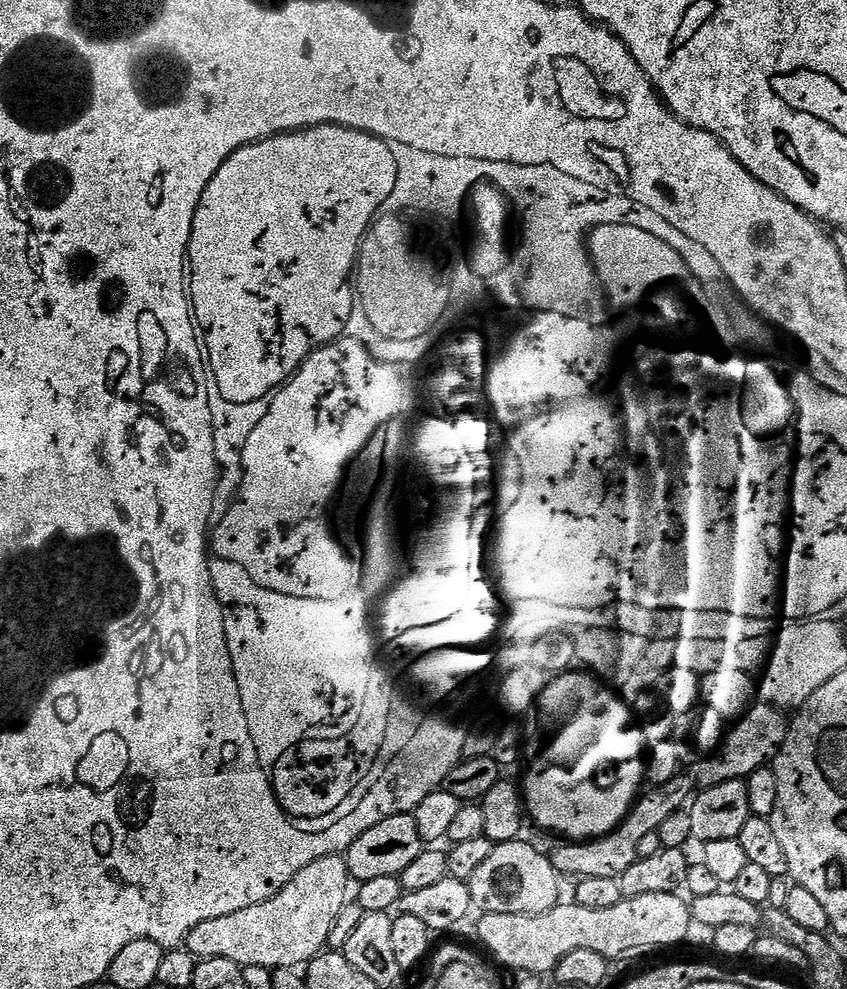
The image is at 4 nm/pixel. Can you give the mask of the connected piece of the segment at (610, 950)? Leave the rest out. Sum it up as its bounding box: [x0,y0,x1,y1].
[480,894,694,973]

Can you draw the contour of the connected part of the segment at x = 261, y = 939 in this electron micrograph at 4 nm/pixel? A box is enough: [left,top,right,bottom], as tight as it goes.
[186,855,350,968]

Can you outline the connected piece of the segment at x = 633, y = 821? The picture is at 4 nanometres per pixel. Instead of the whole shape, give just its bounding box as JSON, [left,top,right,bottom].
[551,774,694,880]

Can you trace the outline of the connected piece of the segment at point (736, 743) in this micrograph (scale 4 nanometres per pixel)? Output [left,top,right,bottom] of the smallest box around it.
[695,702,790,789]

